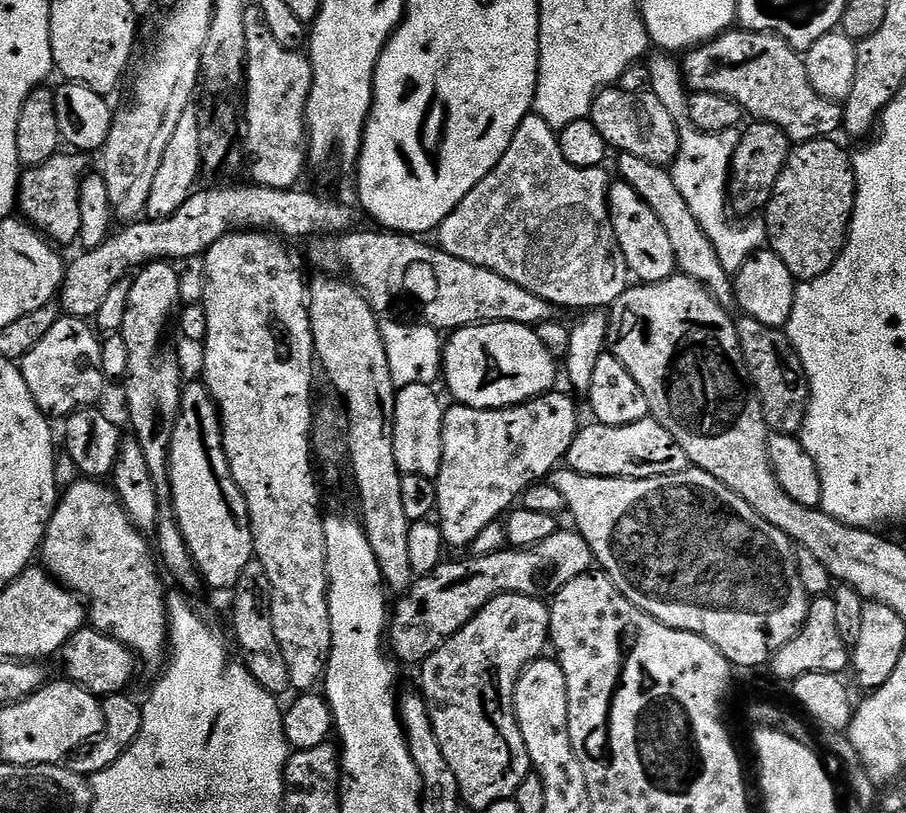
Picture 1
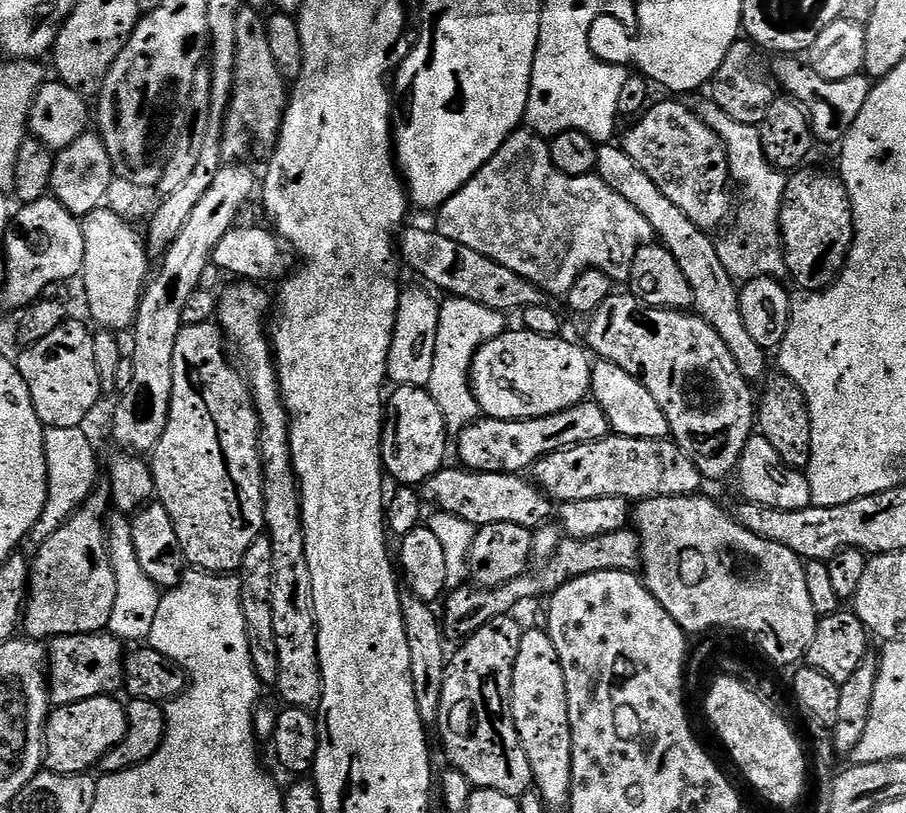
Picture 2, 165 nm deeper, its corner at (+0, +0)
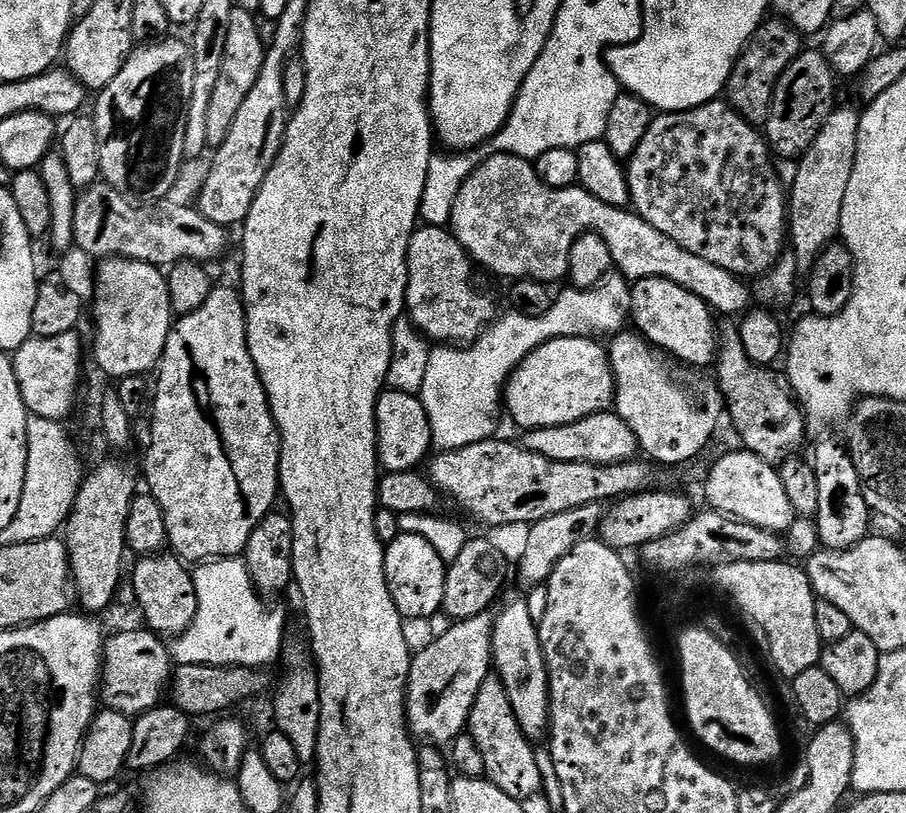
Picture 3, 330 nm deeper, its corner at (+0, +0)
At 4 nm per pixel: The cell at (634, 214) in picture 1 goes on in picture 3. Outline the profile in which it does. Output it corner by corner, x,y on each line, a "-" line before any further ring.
646,278
632,284
631,323
635,331
661,353
677,356
684,364
711,365
715,361
718,324
712,319
714,313
706,301
666,278

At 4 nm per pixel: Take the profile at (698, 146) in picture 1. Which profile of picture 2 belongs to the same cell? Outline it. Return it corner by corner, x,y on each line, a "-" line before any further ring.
704,94
691,97
690,107
694,114
710,126
724,143
728,172
732,176
733,185
738,186
738,192
744,195
744,201
739,201
738,211
731,225
732,236
719,237
716,249
718,258
722,258
722,266
737,282
774,276
784,278
788,276
788,267
784,257
784,235
780,233
780,211
784,201
784,191
788,185
788,176
766,158
762,150
762,138
757,126
746,126
746,122
734,122
726,110
722,110
716,103

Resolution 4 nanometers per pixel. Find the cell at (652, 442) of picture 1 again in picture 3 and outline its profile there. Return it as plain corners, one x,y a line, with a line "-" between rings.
500,439
440,452
433,455
427,465
427,475
437,493
444,495
445,492
466,515
496,528
503,524
531,526
542,518
550,518
550,514
562,514
562,510
587,504
603,505
604,500
610,502
653,487
653,465
644,458
621,464
554,462
526,450
519,443

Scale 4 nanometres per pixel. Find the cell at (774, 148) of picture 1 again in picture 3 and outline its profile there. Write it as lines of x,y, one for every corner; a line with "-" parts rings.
820,50
801,51
796,61
782,74
774,90
772,109
762,128
769,149
777,157
796,160
803,156
806,150
810,150
822,122
826,122
833,108
837,107
836,83
838,77

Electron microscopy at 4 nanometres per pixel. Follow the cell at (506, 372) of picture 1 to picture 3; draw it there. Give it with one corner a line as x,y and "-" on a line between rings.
559,336
557,340
538,346
508,377
502,389
502,400
506,412
512,415
514,423
520,430
530,428
549,428
550,426
566,426
570,422
578,422
582,418
590,418
590,414
607,412
613,407
616,394
616,383
612,377
612,367
603,343
587,336

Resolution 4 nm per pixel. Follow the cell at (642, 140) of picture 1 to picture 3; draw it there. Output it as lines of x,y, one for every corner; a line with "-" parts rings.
714,99
708,104
691,108
685,112
665,112
657,115
646,130
646,136
642,138
642,142
638,142
638,150
634,150
634,154
627,157
626,171
630,204
636,215
641,216
646,222
650,222
650,226
654,226
654,230
666,234
666,238
678,242
678,246
682,246
682,250
690,250
690,254
698,254
698,258
706,258
706,262
710,262
714,266
722,266
722,270
741,278
762,276
771,268
776,267
780,261
786,248
786,233
788,231
789,197
786,195
785,185
776,172
773,153
770,151
767,139
762,135
761,129
746,118
742,118
732,109
732,105
723,99

